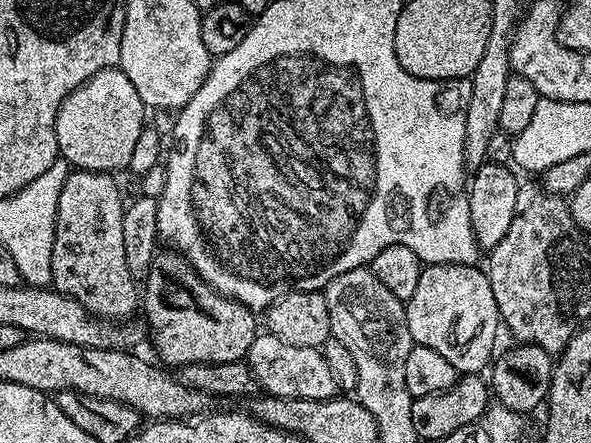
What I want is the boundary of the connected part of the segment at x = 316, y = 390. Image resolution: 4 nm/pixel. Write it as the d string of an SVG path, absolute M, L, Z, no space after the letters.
M258 334L251 342L247 363L255 374L258 385L270 396L303 398L304 400L331 400L338 395L337 379L327 366L327 358L320 348L287 346L283 338Z

